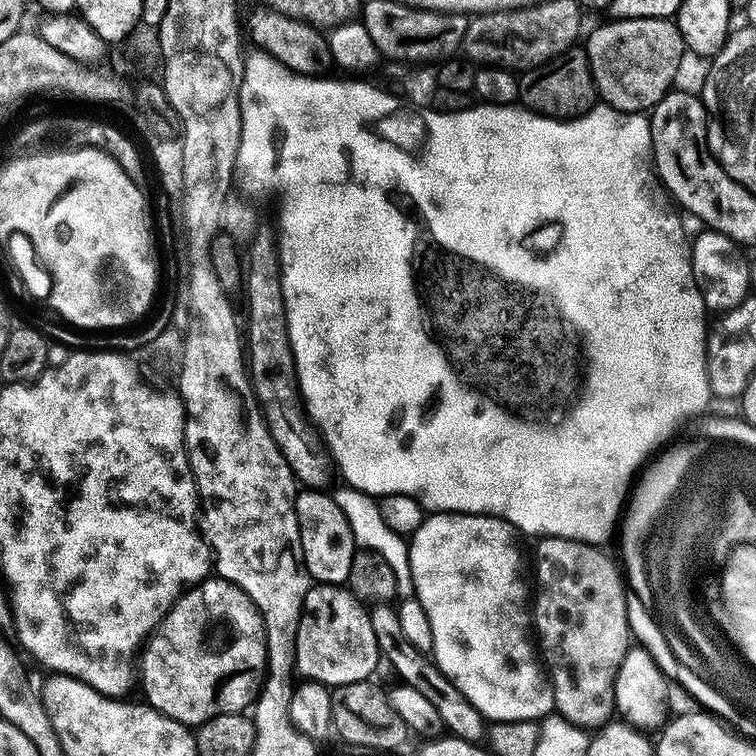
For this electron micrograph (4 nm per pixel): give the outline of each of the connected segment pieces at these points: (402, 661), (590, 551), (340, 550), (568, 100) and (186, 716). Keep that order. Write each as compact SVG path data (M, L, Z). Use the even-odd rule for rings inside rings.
M375 605L370 611L371 626L374 628L375 637L378 639L378 646L381 657L385 663L389 664L397 672L399 679L405 684L414 686L414 690L420 693L433 704L434 710L438 710L438 718L442 718L444 728L451 735L457 736L460 740L465 740L474 745L479 745L486 736L486 721L480 715L480 711L466 699L450 682L440 673L440 669L427 655L424 656L416 649L414 641L408 637L408 632L404 629L404 624L400 621L400 616L392 608L393 605Z
M541 536L535 544L534 636L550 677L555 711L579 728L599 729L613 719L618 666L634 640L626 618L625 577L603 547L561 536Z
M305 487L296 494L296 517L300 541L304 551L304 569L317 584L347 585L350 578L350 562L358 551L354 534L350 534L350 522L342 514L332 496L324 490Z
M573 46L545 64L527 69L520 76L519 103L529 112L537 112L541 118L553 116L555 120L572 120L575 116L582 117L593 111L597 107L598 97L587 51L583 47Z
M209 578L188 589L148 637L138 660L138 684L144 687L143 699L151 708L183 724L199 726L216 715L243 713L259 693L267 662L266 634L258 606L229 580Z

